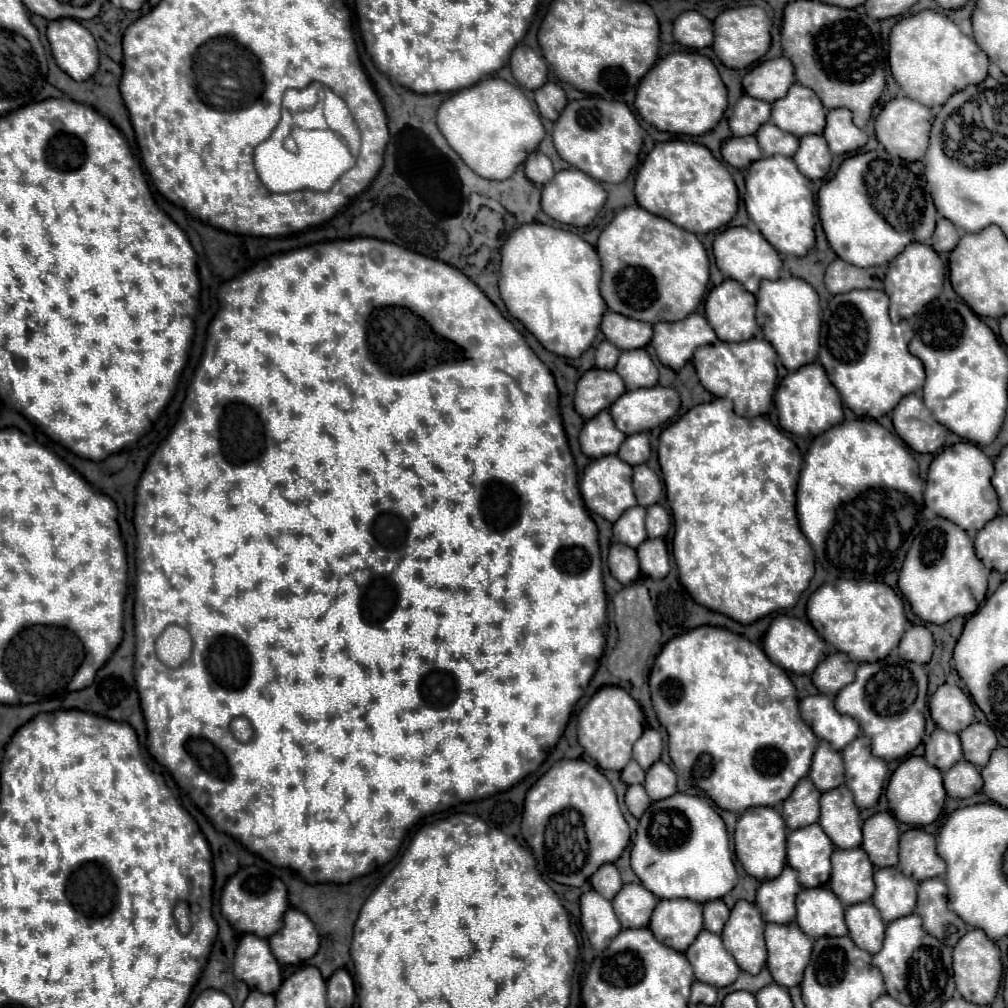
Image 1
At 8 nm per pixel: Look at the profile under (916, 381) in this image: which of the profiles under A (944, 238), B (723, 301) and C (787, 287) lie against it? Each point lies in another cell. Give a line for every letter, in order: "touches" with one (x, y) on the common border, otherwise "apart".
A: apart
B: apart
C: touches (820, 334)

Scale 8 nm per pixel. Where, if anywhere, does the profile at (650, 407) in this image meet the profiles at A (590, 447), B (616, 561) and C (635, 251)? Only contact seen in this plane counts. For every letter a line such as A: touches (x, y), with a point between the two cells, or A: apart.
A: touches (616, 423)
B: apart
C: apart

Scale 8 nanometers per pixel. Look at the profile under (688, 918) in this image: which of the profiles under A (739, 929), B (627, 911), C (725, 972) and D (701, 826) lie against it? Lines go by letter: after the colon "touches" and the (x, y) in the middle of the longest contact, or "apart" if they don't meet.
A: apart
B: touches (653, 912)
C: touches (693, 940)
D: touches (682, 898)

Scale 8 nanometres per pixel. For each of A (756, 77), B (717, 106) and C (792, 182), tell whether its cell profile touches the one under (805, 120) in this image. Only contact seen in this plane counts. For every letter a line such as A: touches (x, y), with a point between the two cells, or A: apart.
A: touches (785, 94)
B: apart
C: apart

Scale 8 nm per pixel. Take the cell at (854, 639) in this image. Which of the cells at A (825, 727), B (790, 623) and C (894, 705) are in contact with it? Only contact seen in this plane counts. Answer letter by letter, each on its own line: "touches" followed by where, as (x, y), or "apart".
A: apart
B: touches (818, 633)
C: touches (876, 661)

